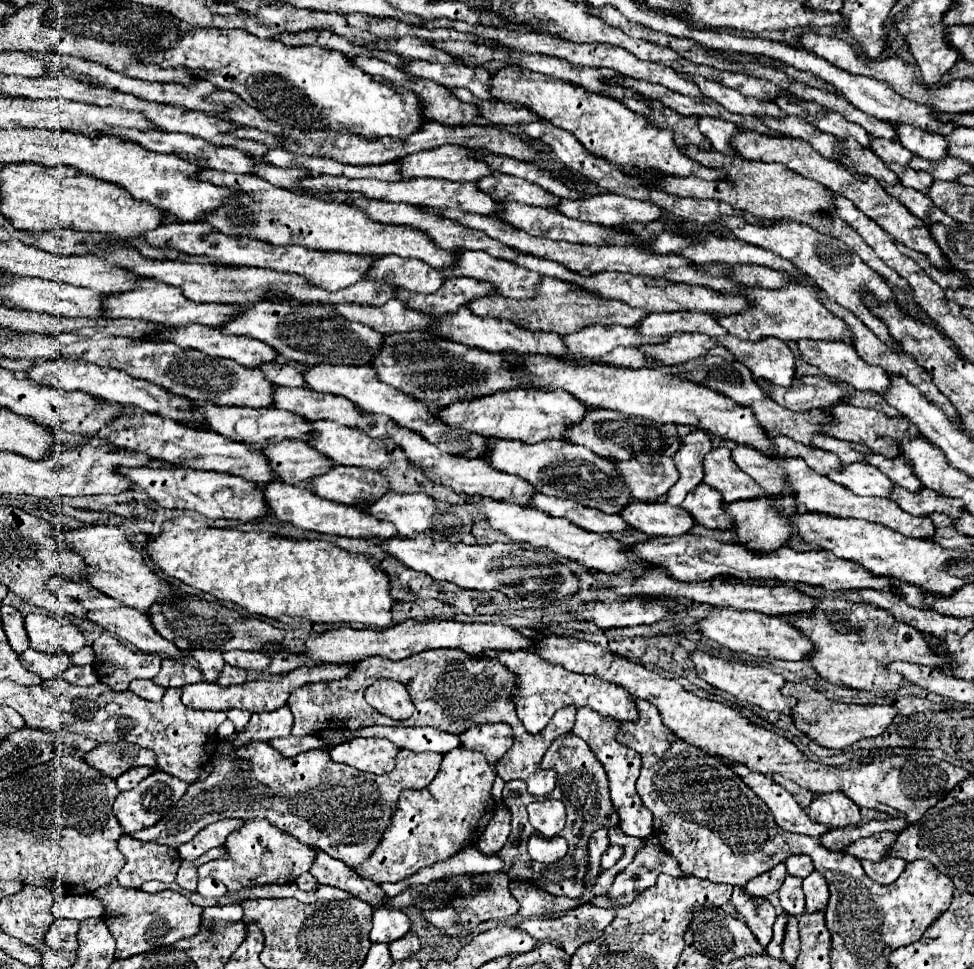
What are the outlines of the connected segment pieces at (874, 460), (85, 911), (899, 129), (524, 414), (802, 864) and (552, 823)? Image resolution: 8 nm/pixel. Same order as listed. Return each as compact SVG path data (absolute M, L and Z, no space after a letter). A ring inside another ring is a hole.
M870 454L868 462L872 466L876 466L878 470L882 470L890 480L894 480L894 484L898 484L910 492L920 492L920 488L924 488L920 484L920 480L916 478L916 474L912 472L912 464L908 464L908 460L902 460L902 456L884 458L880 454Z
M90 894L84 896L62 896L54 900L52 912L56 918L100 918L104 914L104 904Z
M896 124L896 136L900 140L900 144L904 148L908 148L912 154L918 154L926 160L940 160L946 156L946 138L944 136L936 136L934 132L924 132L922 128L910 128L908 124Z
M516 388L510 392L496 392L492 396L476 398L472 402L452 404L438 412L444 424L460 424L464 430L480 434L484 438L500 440L524 440L526 444L536 444L540 440L564 440L566 430L580 422L588 412L588 406L576 400L576 396L564 390L534 390Z
M802 854L800 856L788 856L784 860L784 864L786 864L786 872L790 876L798 876L798 878L806 878L814 870L812 860L808 860L808 856L802 856Z
M540 798L534 800L528 806L528 816L530 816L530 824L546 838L554 838L566 822L566 808L560 800L552 800L552 798Z

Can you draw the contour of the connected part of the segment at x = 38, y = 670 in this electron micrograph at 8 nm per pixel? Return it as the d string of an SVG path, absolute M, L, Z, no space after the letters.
M28 648L26 652L20 654L20 664L26 670L38 674L42 680L48 680L48 678L60 676L70 666L70 656L68 654L42 654Z

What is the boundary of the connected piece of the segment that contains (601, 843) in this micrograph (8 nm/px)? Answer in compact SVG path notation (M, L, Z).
M596 830L590 838L590 870L588 870L588 882L596 880L596 876L600 874L600 858L604 854L604 850L610 846L608 842L608 830Z

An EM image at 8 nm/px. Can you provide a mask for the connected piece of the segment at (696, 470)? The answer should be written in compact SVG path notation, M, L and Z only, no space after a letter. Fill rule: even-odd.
M692 430L684 440L680 450L674 456L680 480L666 492L666 502L680 506L684 496L702 482L702 460L712 450L712 440L704 430Z

